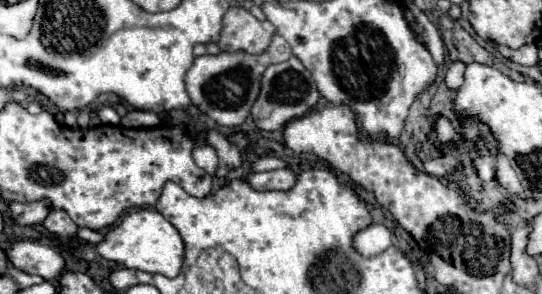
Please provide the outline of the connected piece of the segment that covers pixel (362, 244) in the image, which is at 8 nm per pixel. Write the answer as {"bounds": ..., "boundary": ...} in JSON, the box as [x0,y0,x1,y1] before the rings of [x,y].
{"bounds":[352,224,392,258],"boundary":[[[372,224],[364,230],[360,230],[358,234],[354,234],[354,238],[352,238],[354,250],[366,258],[378,256],[380,252],[390,248],[390,244],[392,244],[392,232],[382,224]]]}

